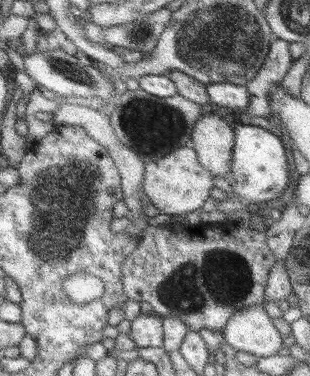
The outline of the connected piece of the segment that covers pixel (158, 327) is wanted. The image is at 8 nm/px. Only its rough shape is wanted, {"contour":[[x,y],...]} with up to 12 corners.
{"contour":[[143,312],[132,338],[144,348],[165,345],[165,318]]}

